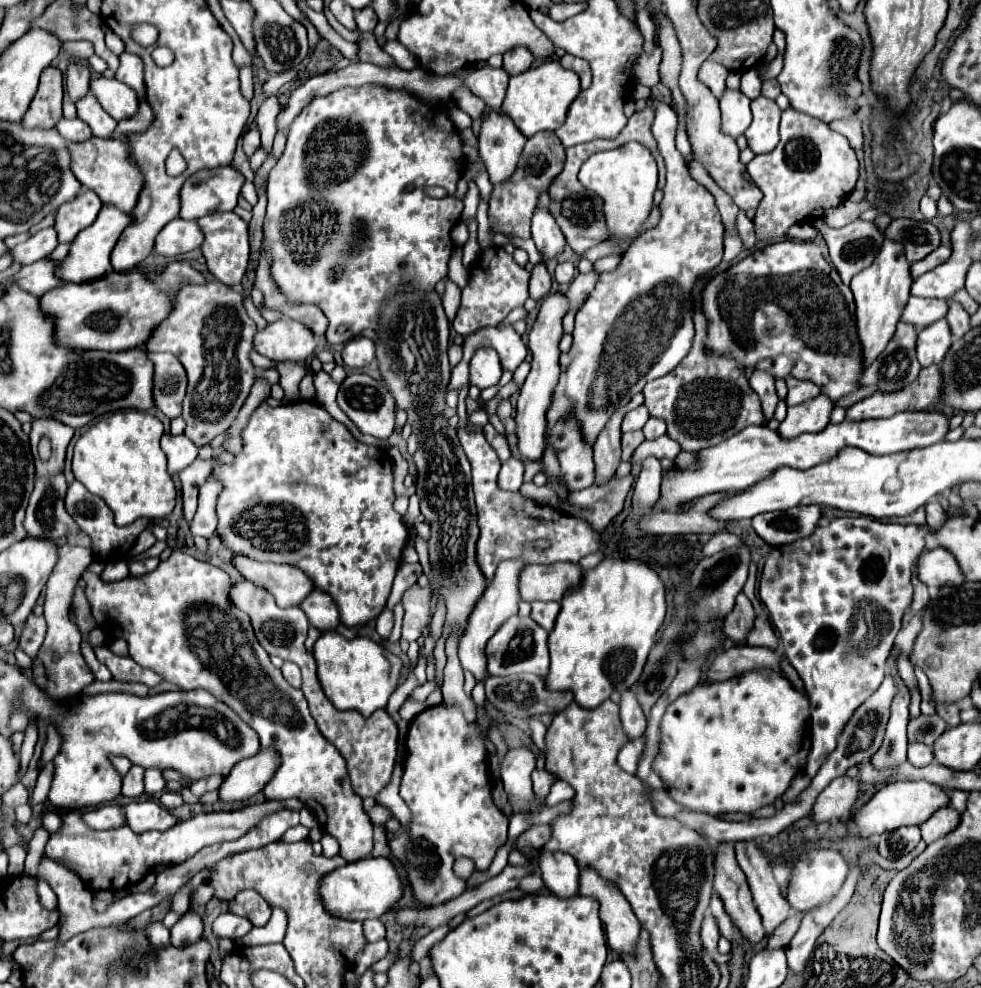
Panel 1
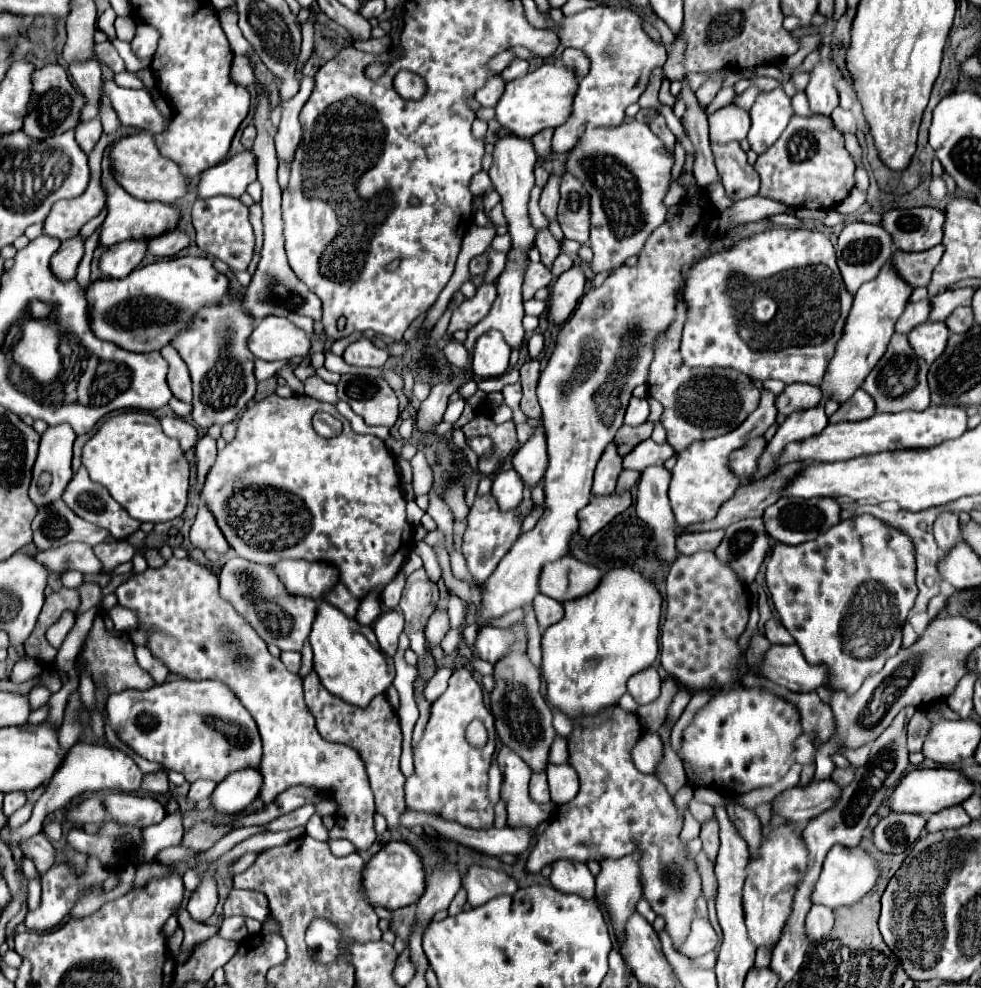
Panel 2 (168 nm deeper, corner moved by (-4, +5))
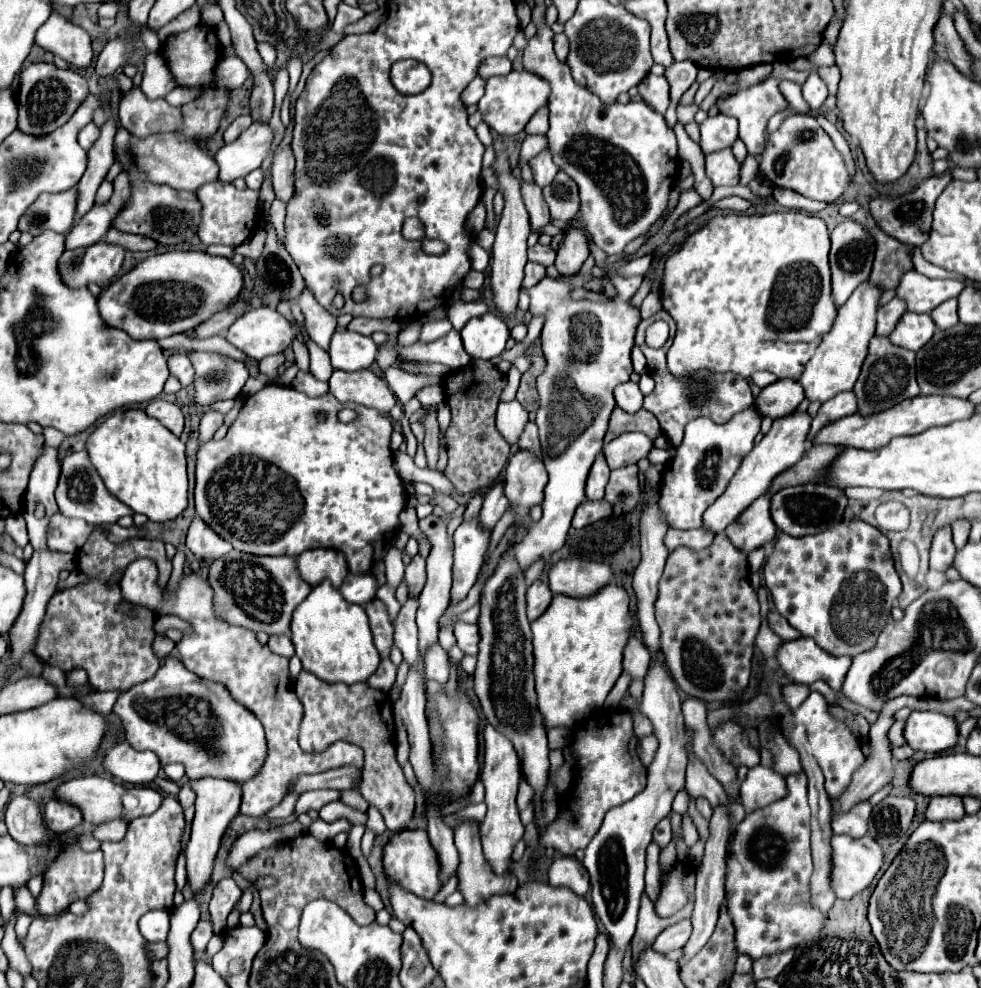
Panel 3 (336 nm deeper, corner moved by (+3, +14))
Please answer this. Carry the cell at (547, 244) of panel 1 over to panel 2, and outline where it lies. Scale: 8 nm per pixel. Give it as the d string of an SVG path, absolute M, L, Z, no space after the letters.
M551 175L547 185L543 187L543 193L541 193L541 201L539 201L539 207L541 211L545 213L545 217L551 221L555 219L557 215L557 203L559 203L559 181L561 177L559 175Z

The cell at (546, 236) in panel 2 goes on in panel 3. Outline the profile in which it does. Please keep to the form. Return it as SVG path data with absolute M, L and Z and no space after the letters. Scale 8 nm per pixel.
M522 182L522 196L524 196L524 204L526 204L526 210L530 214L530 226L532 226L532 232L540 234L542 228L546 224L550 224L550 212L548 212L548 206L542 198L542 190L536 186L536 184L526 184Z

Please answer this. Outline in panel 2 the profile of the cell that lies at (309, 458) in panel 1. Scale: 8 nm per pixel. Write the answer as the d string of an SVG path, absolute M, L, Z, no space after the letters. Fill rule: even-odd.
M271 395L271 397L265 397L263 401L255 403L253 407L249 407L241 421L239 421L239 427L237 427L237 435L231 443L227 443L227 447L223 451L217 453L217 459L213 463L213 467L209 469L207 473L207 479L203 483L203 489L201 489L201 497L203 501L207 503L207 507L211 509L221 533L225 535L227 543L235 549L235 553L243 559L249 559L249 561L255 561L255 563L265 563L265 565L275 565L279 559L307 559L307 561L327 561L331 565L335 565L339 571L341 571L341 583L347 585L347 589L363 599L367 593L371 591L383 591L383 587L391 581L391 577L397 575L397 571L401 569L403 561L407 559L407 543L411 539L411 525L407 523L405 519L405 497L403 497L403 491L401 491L401 479L397 475L397 469L395 469L395 457L393 453L385 447L383 439L375 437L375 435L359 435L351 429L349 421L335 409L335 405L331 403L323 403L323 401L317 401L313 397L307 397L307 395L293 395L289 399L281 399L277 395ZM317 411L329 411L333 417L337 417L339 421L343 421L343 433L339 437L333 437L333 439L323 439L315 433L315 429L311 427L311 417L317 413Z

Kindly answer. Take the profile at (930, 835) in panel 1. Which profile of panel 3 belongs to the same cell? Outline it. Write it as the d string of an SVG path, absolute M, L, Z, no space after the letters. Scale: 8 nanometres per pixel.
M934 796L926 808L926 820L960 820L964 816L964 806L960 796Z

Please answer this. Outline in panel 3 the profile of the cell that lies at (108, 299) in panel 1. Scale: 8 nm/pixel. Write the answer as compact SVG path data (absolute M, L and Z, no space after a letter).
M170 250L154 254L136 264L128 274L106 286L98 296L98 310L102 320L118 330L124 330L134 340L160 340L178 332L190 332L212 314L228 308L242 288L242 272L230 262L230 258L210 256L196 250Z

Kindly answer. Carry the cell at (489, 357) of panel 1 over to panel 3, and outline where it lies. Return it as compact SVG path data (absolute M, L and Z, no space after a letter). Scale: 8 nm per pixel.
M486 312L484 316L472 318L462 330L460 330L464 350L472 358L482 358L482 360L492 360L502 354L506 340L510 338L506 322L494 314Z

